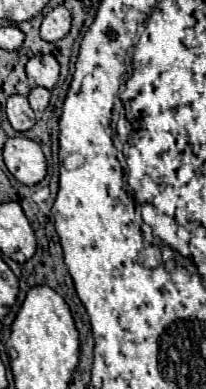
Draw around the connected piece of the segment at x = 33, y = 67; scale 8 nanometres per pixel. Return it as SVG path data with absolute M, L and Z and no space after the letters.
M38 55L38 57L30 57L30 61L26 63L26 75L32 77L36 81L36 85L52 89L58 81L60 75L60 67L54 55Z

